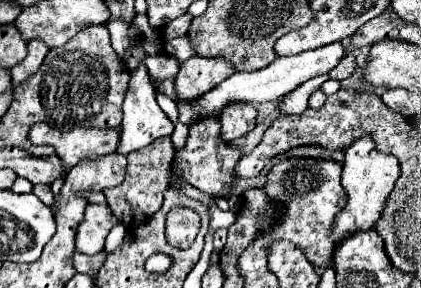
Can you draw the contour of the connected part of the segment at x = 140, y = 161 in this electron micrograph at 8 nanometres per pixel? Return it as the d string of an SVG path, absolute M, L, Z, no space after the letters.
M171 136L157 138L151 142L151 146L145 146L143 150L135 150L129 154L129 168L125 174L125 180L115 186L107 188L103 194L107 196L107 204L113 210L113 214L119 218L119 222L127 230L135 230L135 226L147 222L163 204L163 190L167 190L167 182L171 182L171 162L173 162L175 150L171 144Z

